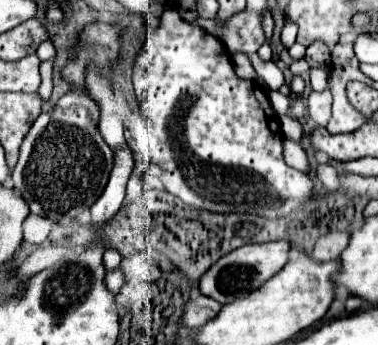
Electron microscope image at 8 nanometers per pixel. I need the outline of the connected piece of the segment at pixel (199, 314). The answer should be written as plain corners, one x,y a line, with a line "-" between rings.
199,295
197,299
189,301
185,305
185,315
183,315
183,325
187,327
203,327
209,323
209,319
217,317
221,311
221,303

